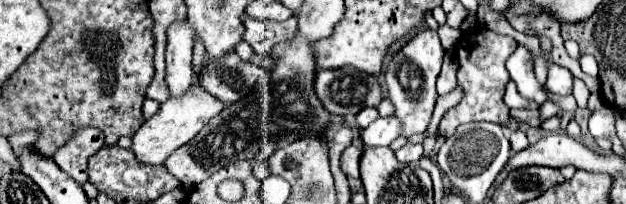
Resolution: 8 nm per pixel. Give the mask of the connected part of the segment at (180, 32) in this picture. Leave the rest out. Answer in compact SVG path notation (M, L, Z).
M174 21L166 31L166 83L170 95L182 95L192 85L194 33L188 21Z

